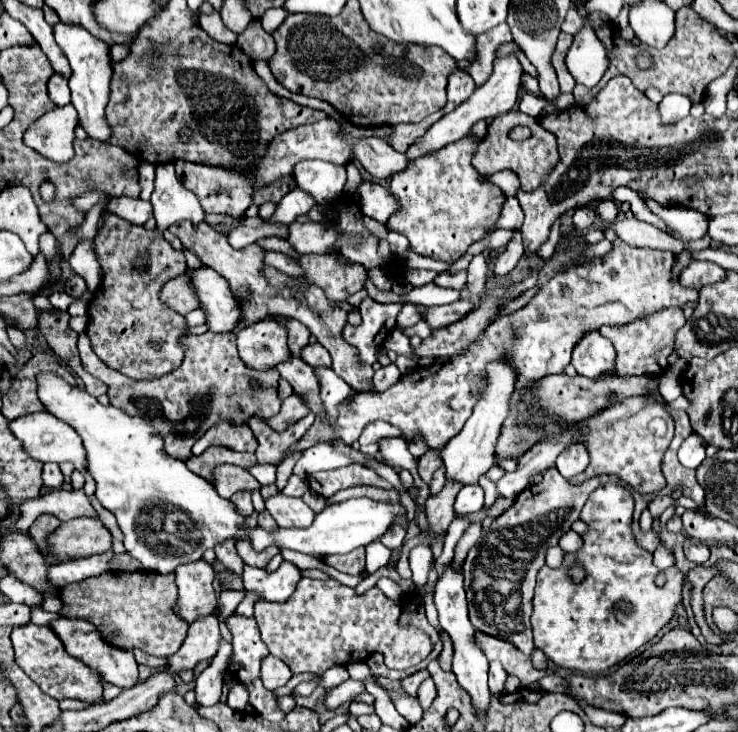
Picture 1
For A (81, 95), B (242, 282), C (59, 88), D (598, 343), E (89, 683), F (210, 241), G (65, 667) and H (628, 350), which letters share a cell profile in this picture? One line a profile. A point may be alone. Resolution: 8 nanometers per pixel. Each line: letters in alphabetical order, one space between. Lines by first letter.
A
B F
C
D
E G
H

